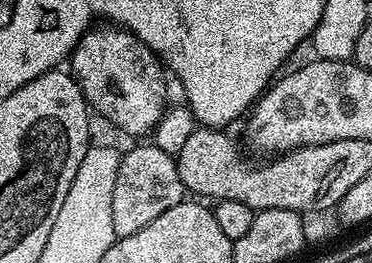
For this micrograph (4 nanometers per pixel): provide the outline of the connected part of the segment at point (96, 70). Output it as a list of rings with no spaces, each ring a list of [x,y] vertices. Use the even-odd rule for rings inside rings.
[[[110,23],[92,27],[75,44],[69,58],[69,69],[79,82],[83,98],[92,110],[108,117],[131,139],[143,139],[159,128],[167,105],[167,77],[164,66],[155,52],[128,29]],[[98,27],[100,29],[98,29]],[[167,76],[167,77],[166,77]],[[167,105],[167,106],[166,106]]]

